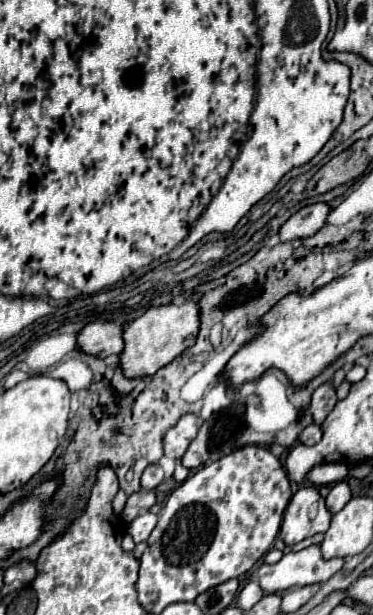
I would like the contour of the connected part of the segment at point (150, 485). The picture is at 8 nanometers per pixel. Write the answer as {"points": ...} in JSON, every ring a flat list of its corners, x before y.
{"points":[[150,464,144,472,142,472,142,488,144,490,154,490,164,478,164,470,160,464]]}

